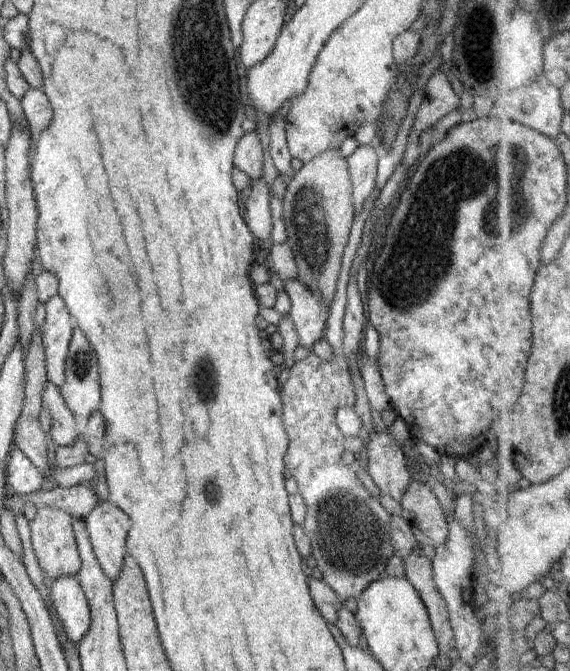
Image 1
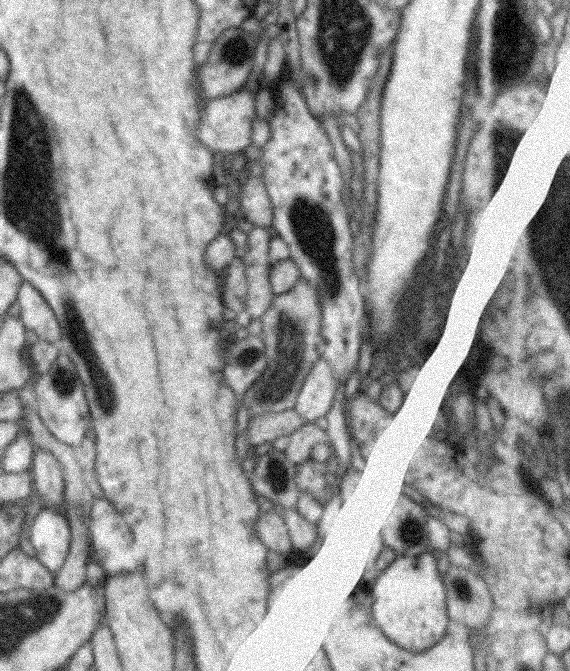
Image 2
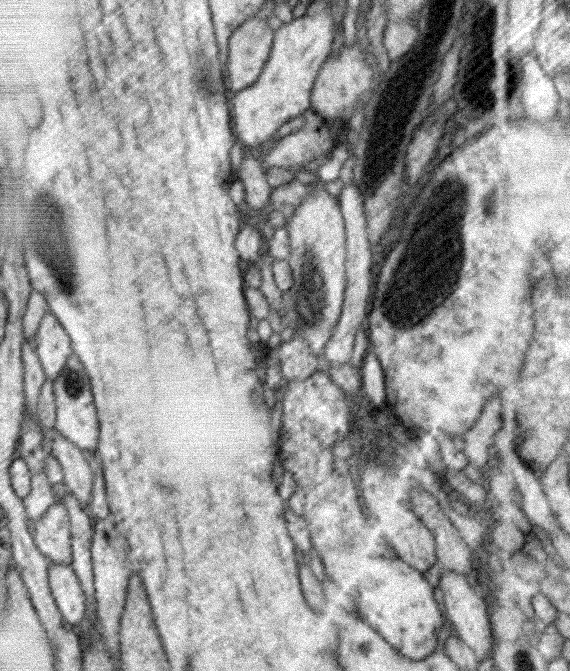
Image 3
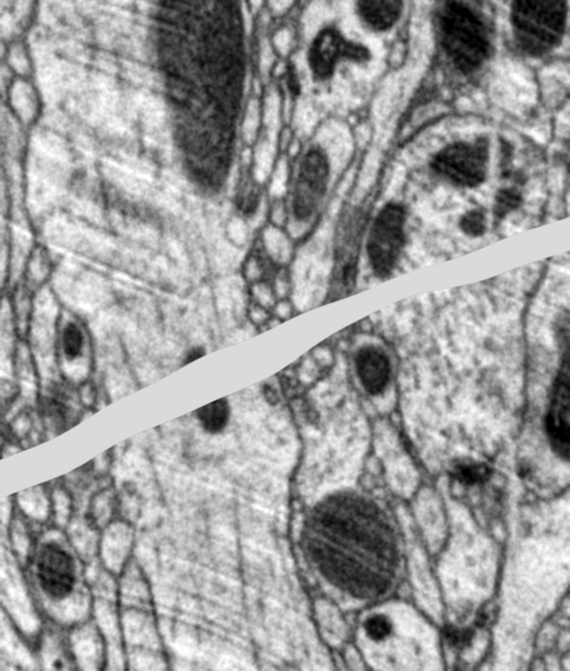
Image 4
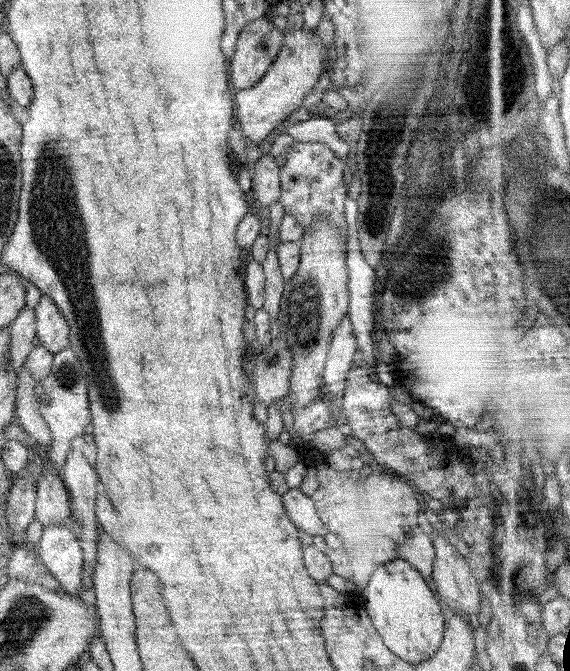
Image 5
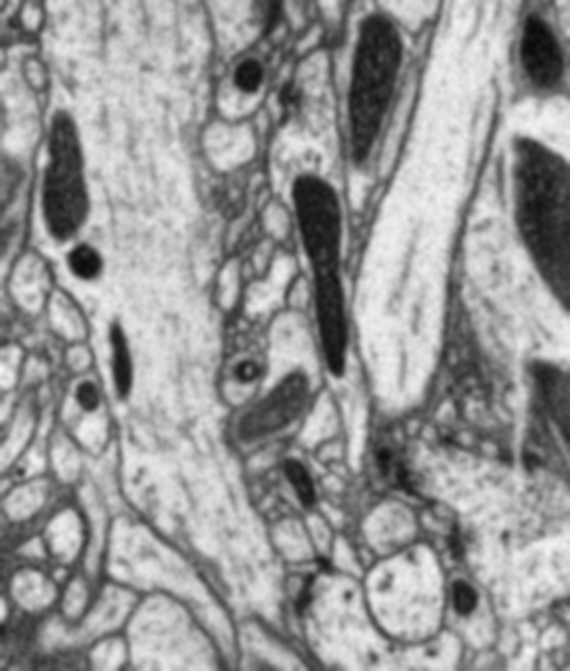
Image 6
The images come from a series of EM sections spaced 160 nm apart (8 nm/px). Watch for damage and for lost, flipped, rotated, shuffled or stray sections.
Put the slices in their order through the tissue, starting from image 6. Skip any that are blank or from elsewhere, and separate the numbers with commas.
6, 2, 5, 3, 1, 4

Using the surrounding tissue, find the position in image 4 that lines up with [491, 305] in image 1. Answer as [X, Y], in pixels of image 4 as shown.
[489, 315]

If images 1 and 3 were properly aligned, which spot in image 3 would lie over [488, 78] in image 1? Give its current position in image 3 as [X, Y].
[484, 86]

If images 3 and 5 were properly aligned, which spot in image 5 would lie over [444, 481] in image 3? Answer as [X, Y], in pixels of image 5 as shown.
[448, 484]

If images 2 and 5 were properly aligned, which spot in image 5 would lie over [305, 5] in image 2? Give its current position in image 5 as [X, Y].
[329, 17]

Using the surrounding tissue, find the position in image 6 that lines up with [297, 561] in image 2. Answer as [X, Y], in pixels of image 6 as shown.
[323, 581]

